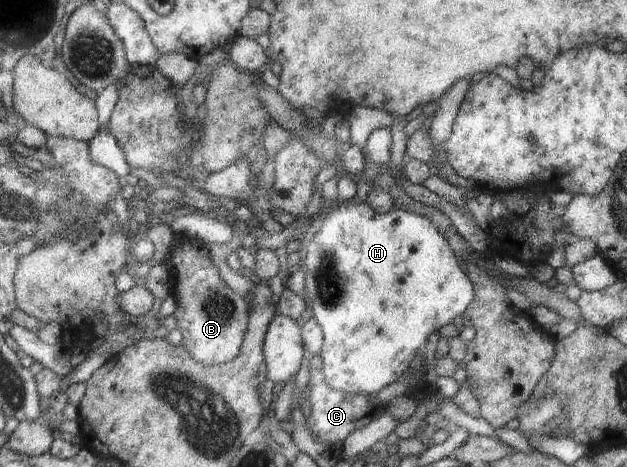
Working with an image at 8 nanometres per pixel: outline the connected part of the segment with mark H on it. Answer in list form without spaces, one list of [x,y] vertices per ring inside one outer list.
[[[344,200],[335,211],[330,211],[326,215],[318,233],[314,235],[314,239],[308,243],[304,251],[302,253],[305,273],[304,297],[308,299],[313,317],[320,323],[325,335],[324,348],[320,356],[325,362],[325,379],[330,388],[350,393],[350,395],[376,394],[404,377],[408,373],[414,357],[418,355],[418,349],[424,347],[428,335],[432,335],[434,331],[442,329],[446,325],[454,324],[458,317],[465,316],[476,296],[476,288],[468,279],[466,271],[460,269],[458,255],[454,251],[454,247],[450,245],[449,238],[445,237],[445,234],[434,225],[434,221],[430,221],[428,217],[418,213],[399,213],[394,210],[389,213],[378,213],[376,209],[372,209],[372,205],[367,200],[360,202]]]

